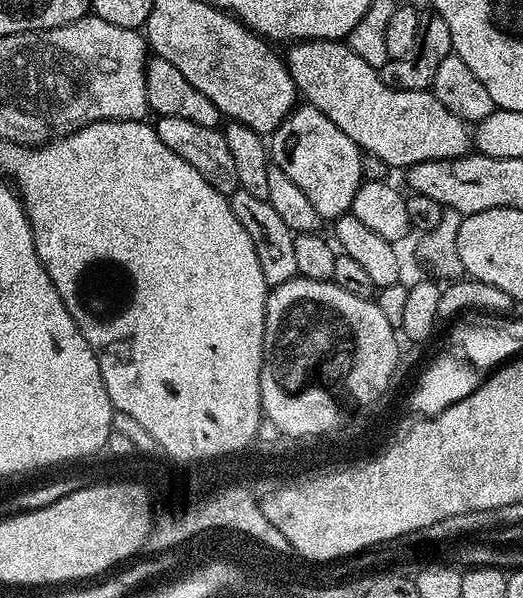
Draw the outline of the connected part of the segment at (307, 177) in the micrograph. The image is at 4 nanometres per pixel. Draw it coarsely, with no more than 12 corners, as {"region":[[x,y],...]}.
{"region":[[294,107],[272,163],[332,222],[352,209],[363,153],[327,114]]}

